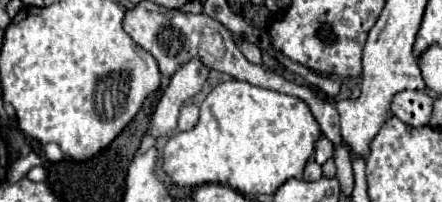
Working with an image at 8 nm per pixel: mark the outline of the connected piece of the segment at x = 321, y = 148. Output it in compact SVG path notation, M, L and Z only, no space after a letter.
M322 138L316 146L316 154L314 154L314 160L322 166L326 160L332 158L332 142L328 138Z

